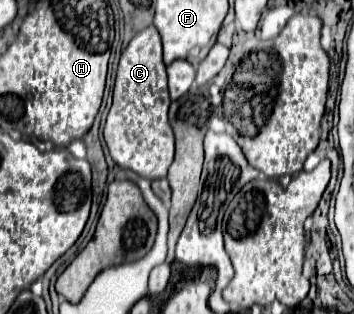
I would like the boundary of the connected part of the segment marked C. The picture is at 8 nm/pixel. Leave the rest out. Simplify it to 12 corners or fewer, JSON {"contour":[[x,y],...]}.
{"contour":[[160,33],[118,63],[104,139],[150,181],[174,159]]}

